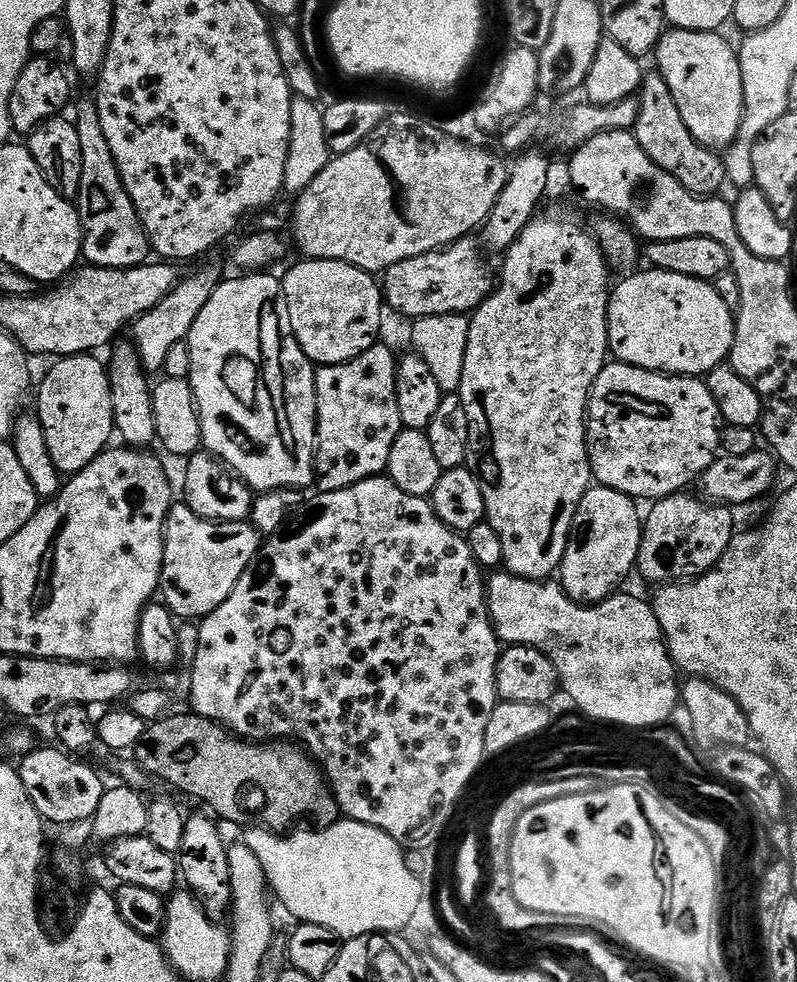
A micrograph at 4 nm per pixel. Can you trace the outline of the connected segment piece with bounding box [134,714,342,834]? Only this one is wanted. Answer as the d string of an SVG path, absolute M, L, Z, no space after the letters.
M173 714L165 715L163 718L149 723L144 729L142 738L137 742L134 749L135 763L139 764L149 777L160 780L165 780L172 788L177 788L180 792L185 792L188 796L197 796L201 800L205 809L211 810L221 821L229 820L232 824L244 824L248 826L253 823L255 816L260 816L259 823L267 828L270 832L277 834L287 833L289 830L295 829L303 820L309 820L309 825L324 826L335 824L337 820L341 819L342 813L340 808L336 805L336 799L330 795L328 781L324 779L324 773L320 771L315 760L308 755L307 752L301 750L295 743L292 742L249 742L244 738L237 738L233 733L229 732L227 728L219 725L214 720L208 720L205 716L198 716L195 714L187 714L188 716L172 716Z

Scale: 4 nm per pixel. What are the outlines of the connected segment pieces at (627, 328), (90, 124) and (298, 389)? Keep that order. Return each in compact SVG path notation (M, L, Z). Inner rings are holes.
M652 268L648 272L636 272L633 276L628 276L620 285L611 289L608 298L608 347L611 355L621 364L629 364L635 368L644 368L647 372L663 372L669 376L694 376L697 378L707 377L710 370L714 370L719 364L725 363L731 357L732 343L736 333L736 321L733 309L722 302L722 297L718 295L715 283L698 278L686 278L686 274L674 274L661 268Z
M90 96L82 99L79 97L75 101L75 108L74 123L82 151L82 177L79 194L74 201L83 230L81 257L91 267L136 268L149 261L152 251L148 235L121 180L110 144L106 140L105 131L102 130L101 116L98 114L95 99Z
M240 274L237 280L225 279L217 284L214 294L210 294L210 302L202 306L198 318L194 318L194 326L186 341L190 350L190 383L196 399L196 413L200 419L200 439L203 447L215 456L225 468L239 476L253 493L272 492L275 488L294 488L308 490L314 484L314 457L316 455L316 374L308 355L301 350L298 342L291 334L286 335L288 327L288 311L284 309L282 284L272 274Z

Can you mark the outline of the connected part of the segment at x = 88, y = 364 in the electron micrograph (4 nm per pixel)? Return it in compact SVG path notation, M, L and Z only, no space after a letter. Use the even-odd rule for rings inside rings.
M92 354L57 359L40 384L35 411L46 434L50 458L61 474L81 472L114 440L108 369L103 359L96 359L100 358Z

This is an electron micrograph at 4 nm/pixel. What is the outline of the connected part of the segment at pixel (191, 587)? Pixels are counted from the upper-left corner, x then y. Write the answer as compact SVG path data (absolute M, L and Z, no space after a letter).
M173 503L172 509L164 519L164 557L160 570L159 599L173 617L181 621L199 621L218 610L218 606L222 606L222 602L230 598L230 590L238 586L238 578L242 578L242 574L250 566L250 562L256 559L261 547L262 538L251 523L239 520L225 524L214 520L202 520L189 510L187 504Z

